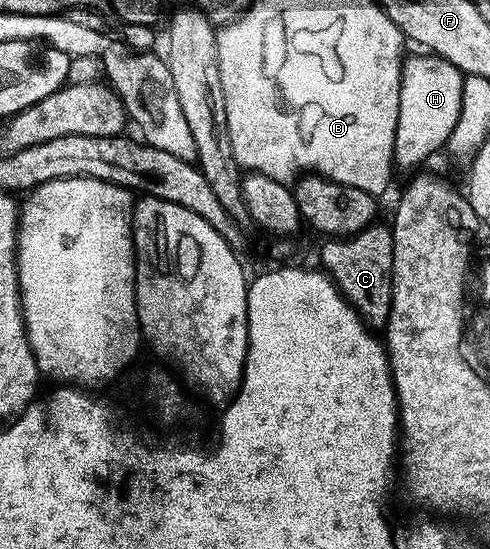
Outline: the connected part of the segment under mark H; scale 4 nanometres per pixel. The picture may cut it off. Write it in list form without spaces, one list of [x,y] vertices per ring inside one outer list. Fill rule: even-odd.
[[[416,52],[413,56],[405,57],[400,68],[400,103],[398,104],[398,128],[394,136],[394,162],[397,167],[412,170],[420,166],[435,150],[443,151],[448,145],[450,132],[454,132],[454,124],[458,124],[458,116],[462,108],[462,88],[465,75],[460,73],[454,64],[435,54]]]

